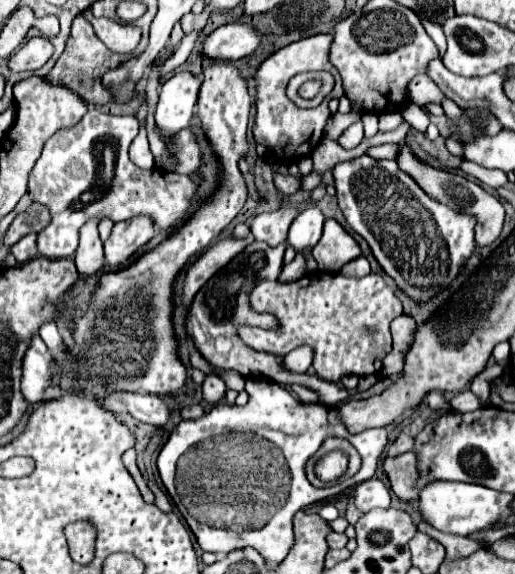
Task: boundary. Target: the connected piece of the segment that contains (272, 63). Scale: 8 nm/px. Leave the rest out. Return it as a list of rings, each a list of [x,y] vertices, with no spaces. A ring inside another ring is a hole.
[[[317,34],[317,36],[311,36],[311,38],[303,38],[299,42],[293,42],[285,48],[281,48],[281,50],[277,50],[275,54],[271,54],[259,66],[259,70],[255,74],[255,78],[257,78],[257,102],[255,102],[257,104],[257,116],[255,116],[253,136],[255,136],[257,142],[267,144],[279,158],[299,158],[299,156],[311,154],[313,148],[323,138],[323,128],[325,128],[325,124],[331,116],[329,108],[327,108],[329,100],[343,96],[341,76],[329,60],[331,42],[333,42],[331,34]],[[307,70],[327,70],[335,76],[335,88],[333,88],[331,96],[327,96],[313,110],[301,110],[293,102],[289,102],[287,96],[283,96],[283,88],[287,86],[289,78],[299,74],[299,72],[307,72]]]

